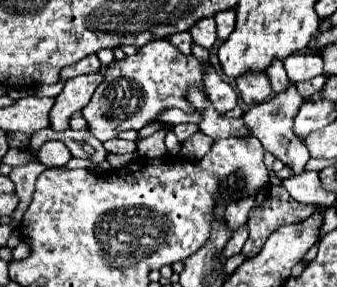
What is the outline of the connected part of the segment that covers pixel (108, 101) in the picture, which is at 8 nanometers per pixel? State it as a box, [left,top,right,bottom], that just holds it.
[82,38,212,142]

